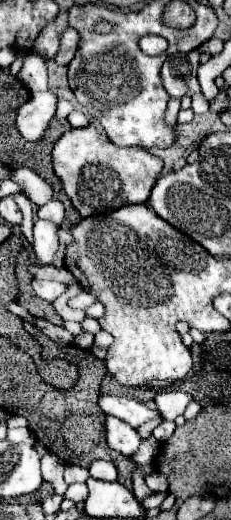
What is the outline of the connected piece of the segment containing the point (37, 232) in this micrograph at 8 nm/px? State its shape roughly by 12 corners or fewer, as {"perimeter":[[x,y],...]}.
{"perimeter":[[34,222],[34,254],[50,264],[58,248],[60,226]]}

